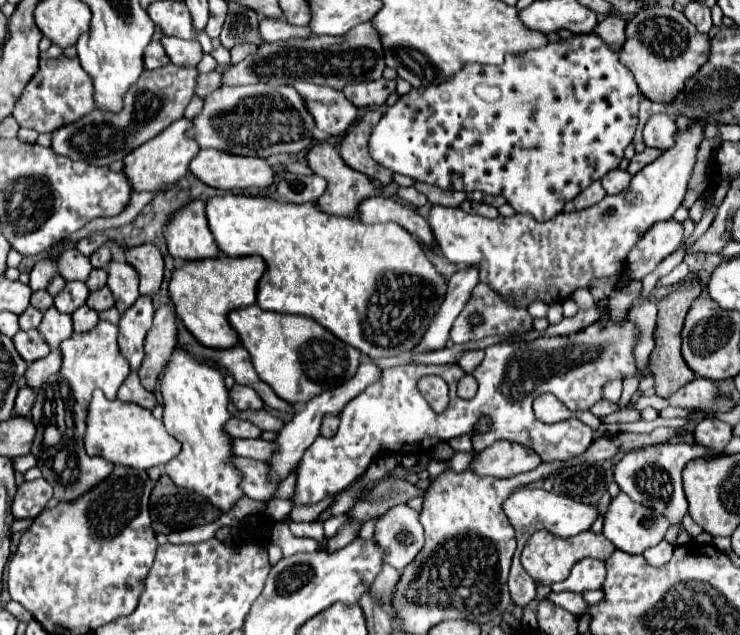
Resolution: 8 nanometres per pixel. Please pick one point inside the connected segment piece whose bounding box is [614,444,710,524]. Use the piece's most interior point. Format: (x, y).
(652, 476)

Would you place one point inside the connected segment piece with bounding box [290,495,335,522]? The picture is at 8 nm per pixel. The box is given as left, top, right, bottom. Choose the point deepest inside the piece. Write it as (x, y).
(305, 513)

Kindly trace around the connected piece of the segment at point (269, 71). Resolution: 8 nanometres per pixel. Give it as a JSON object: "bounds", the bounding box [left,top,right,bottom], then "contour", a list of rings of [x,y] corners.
{"bounds":[222,22,384,90],"contour":[[[364,22],[344,36],[310,36],[310,38],[288,38],[286,42],[262,44],[254,54],[248,54],[242,62],[232,64],[222,74],[222,86],[238,84],[258,84],[266,82],[270,86],[294,84],[296,80],[314,82],[320,86],[330,86],[342,90],[346,84],[356,84],[364,80],[382,78],[384,50],[378,32],[370,22]]]}

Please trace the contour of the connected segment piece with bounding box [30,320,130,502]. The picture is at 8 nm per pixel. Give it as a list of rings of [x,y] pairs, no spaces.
[[[100,320],[98,326],[86,334],[72,334],[60,346],[64,360],[60,372],[54,378],[48,378],[46,386],[36,390],[36,402],[30,410],[30,420],[36,424],[32,454],[36,456],[44,478],[54,486],[54,496],[62,502],[82,496],[86,490],[102,482],[114,468],[104,458],[92,458],[86,454],[84,432],[92,392],[100,388],[108,400],[114,400],[120,384],[130,374],[130,364],[118,350],[116,338],[118,328],[106,320]]]

